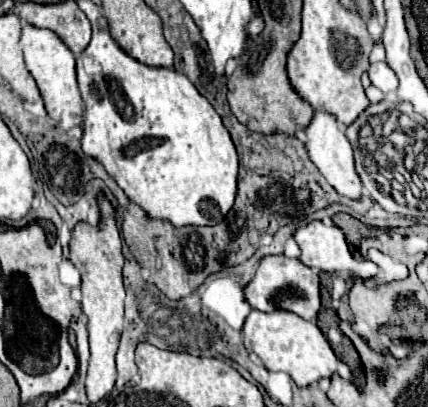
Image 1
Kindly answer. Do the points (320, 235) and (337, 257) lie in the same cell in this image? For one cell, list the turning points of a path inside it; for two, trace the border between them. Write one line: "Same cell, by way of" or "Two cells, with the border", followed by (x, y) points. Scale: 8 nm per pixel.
Same cell, by way of (325, 248)

